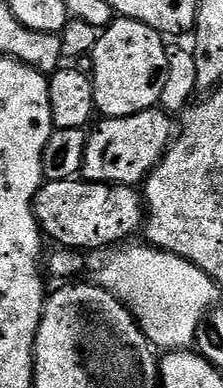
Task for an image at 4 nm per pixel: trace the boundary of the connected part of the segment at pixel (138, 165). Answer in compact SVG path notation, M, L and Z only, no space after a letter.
M156 106L132 116L100 119L100 124L96 123L90 129L87 138L82 179L90 180L93 184L142 185L147 175L159 165L173 139L171 120L161 109Z

